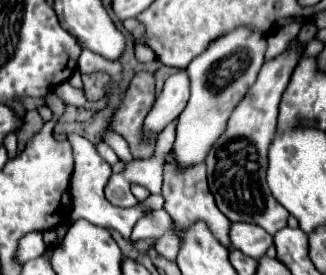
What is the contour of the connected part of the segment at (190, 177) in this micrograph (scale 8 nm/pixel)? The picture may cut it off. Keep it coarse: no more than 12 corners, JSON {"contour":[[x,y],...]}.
{"contour":[[164,158],[164,210],[178,228],[204,220],[230,248],[230,220],[214,204],[206,166]]}

